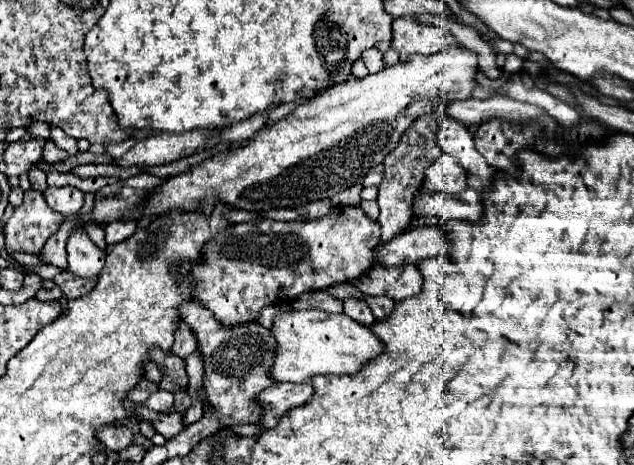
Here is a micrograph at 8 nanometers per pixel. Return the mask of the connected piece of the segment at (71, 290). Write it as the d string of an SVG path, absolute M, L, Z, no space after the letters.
M69 271L59 273L53 281L55 281L55 283L57 283L57 287L65 293L65 297L67 297L67 299L83 297L83 295L85 295L87 291L91 291L91 289L93 289L93 285L97 283L95 279L79 279L79 277L75 277L73 273L69 273Z

